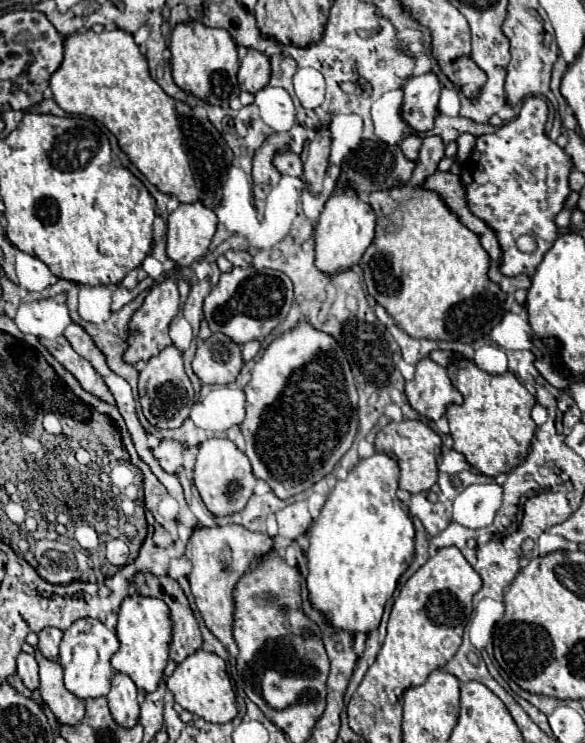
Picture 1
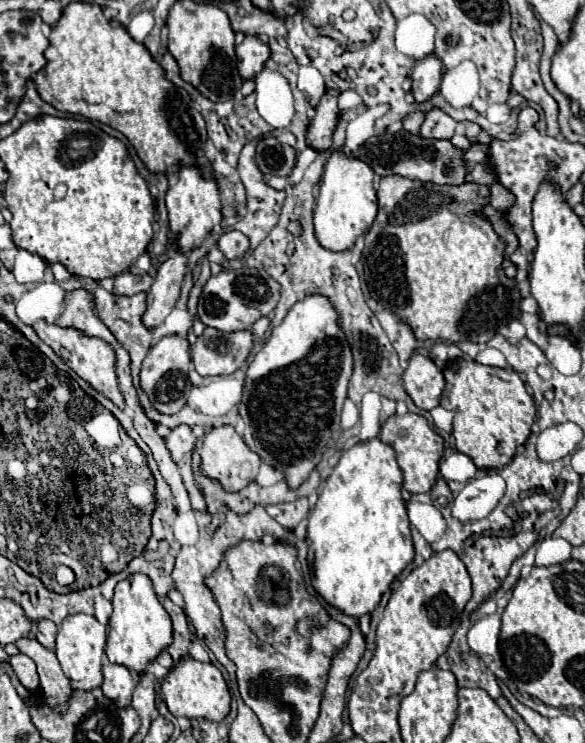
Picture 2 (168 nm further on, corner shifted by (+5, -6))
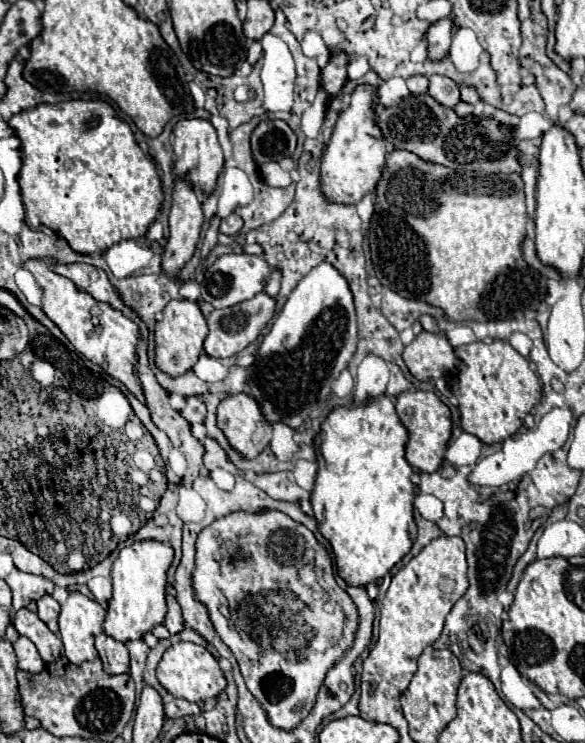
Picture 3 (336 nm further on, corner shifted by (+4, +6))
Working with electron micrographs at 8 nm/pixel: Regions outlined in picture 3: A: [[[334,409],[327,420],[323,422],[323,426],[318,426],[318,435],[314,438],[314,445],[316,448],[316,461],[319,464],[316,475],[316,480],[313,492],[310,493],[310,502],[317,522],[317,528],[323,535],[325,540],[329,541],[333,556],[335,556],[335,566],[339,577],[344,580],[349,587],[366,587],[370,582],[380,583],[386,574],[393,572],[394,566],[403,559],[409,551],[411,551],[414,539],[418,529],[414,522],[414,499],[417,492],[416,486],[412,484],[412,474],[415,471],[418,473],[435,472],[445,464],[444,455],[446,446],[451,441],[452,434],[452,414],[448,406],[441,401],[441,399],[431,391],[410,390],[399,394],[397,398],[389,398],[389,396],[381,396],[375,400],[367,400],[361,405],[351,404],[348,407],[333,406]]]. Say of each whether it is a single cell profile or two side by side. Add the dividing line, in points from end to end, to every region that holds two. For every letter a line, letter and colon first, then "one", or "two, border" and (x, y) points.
A: two, border (396, 398), (394, 400), (394, 410), (408, 434), (404, 446), (404, 458), (415, 470)

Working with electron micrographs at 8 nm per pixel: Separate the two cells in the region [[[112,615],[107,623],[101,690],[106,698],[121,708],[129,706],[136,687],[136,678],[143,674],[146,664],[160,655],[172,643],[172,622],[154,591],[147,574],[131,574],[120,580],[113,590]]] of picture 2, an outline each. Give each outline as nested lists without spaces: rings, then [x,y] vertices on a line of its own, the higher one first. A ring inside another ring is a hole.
[[[131,574],[120,580],[113,590],[112,615],[107,623],[106,660],[122,664],[136,676],[143,674],[146,664],[160,655],[172,643],[172,622],[168,612],[154,591],[152,579],[147,574]]]
[[[105,660],[102,665],[102,675],[101,690],[104,696],[121,708],[129,706],[136,687],[136,674],[122,664]]]

